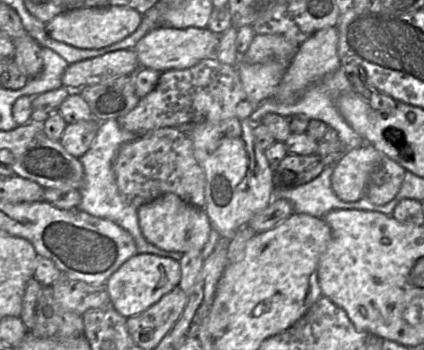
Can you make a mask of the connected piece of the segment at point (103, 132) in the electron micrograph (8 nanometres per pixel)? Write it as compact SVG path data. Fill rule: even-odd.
M110 119L100 123L92 146L82 157L78 158L84 168L85 181L83 187L79 190L81 202L77 206L77 210L85 211L95 217L108 219L128 231L135 241L138 254L151 253L180 262L183 256L182 253L162 250L145 239L139 227L137 209L126 204L119 193L113 164L120 148L137 137L139 135L122 129L117 119Z

